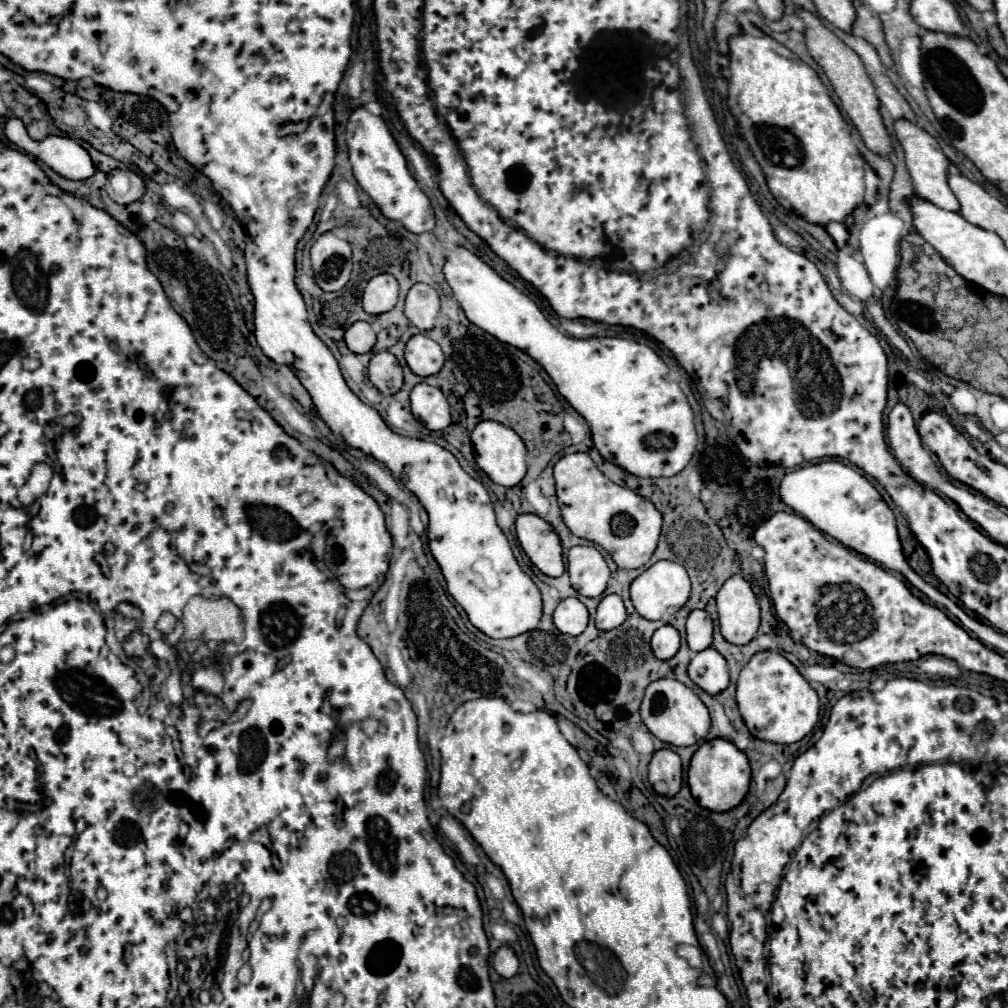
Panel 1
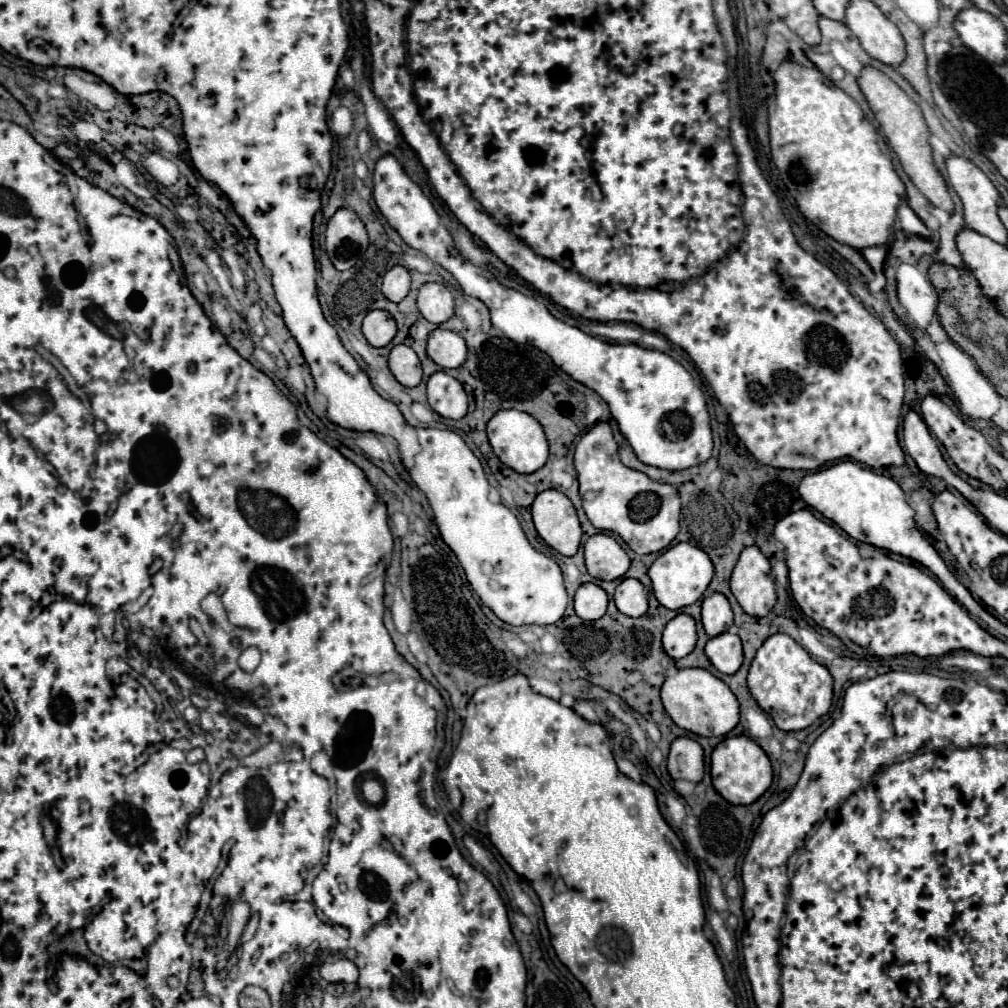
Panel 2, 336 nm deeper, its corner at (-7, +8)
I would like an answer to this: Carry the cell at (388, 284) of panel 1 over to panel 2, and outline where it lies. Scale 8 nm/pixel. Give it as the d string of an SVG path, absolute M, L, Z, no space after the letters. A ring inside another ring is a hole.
M393 266L383 276L383 294L391 302L401 302L407 296L407 292L409 292L409 284L411 284L409 270L403 268L403 266Z

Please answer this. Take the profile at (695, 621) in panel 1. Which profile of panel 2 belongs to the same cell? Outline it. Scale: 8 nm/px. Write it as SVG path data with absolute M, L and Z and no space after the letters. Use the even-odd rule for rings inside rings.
M711 592L707 598L703 598L701 618L703 618L703 628L711 638L727 632L727 628L733 624L729 600L719 592Z

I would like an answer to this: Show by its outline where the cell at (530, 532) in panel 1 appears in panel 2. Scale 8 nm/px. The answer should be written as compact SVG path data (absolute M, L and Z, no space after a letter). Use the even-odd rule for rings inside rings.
M545 490L537 494L531 512L537 534L563 556L573 556L581 544L581 526L571 500L559 490Z

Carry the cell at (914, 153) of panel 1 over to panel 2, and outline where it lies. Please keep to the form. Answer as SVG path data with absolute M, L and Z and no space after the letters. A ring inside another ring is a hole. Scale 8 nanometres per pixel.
M951 154L949 158L945 158L945 168L947 168L947 176L949 176L951 186L955 188L957 196L963 202L963 218L965 218L965 224L969 228L973 228L975 232L979 232L983 236L989 236L991 240L995 240L999 244L1007 244L1007 232L1005 232L1005 228L1003 228L1003 224L1001 224L1001 220L997 216L999 192L991 184L991 180L973 162L969 162L967 158L957 156L957 154Z

